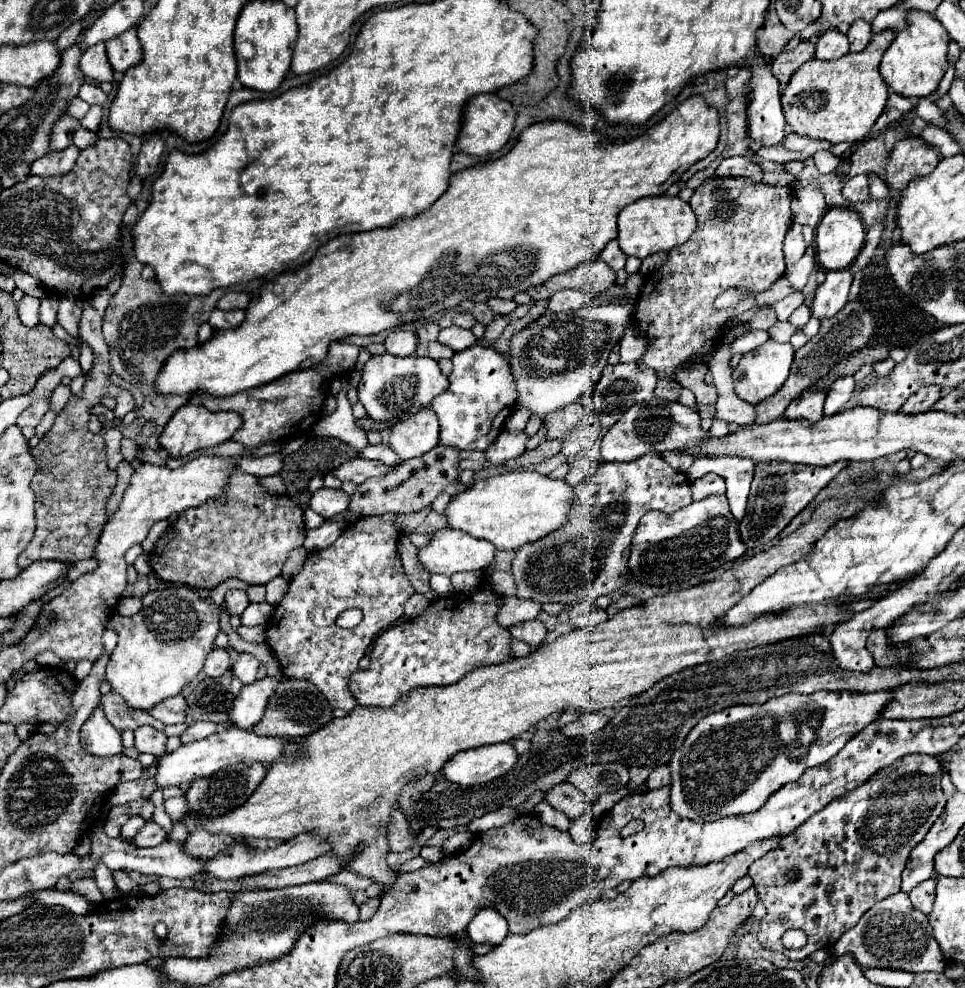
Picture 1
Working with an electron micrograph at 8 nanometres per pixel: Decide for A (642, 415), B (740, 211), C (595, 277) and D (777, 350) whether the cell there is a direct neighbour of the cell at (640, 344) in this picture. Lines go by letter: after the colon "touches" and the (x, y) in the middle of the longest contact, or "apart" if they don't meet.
A: apart
B: touches (645, 340)
C: apart
D: apart

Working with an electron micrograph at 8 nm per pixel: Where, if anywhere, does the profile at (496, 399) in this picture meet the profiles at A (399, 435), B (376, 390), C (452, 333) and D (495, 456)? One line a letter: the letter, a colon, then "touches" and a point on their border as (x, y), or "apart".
A: touches (438, 423)
B: touches (440, 392)
C: touches (467, 348)
D: touches (493, 441)

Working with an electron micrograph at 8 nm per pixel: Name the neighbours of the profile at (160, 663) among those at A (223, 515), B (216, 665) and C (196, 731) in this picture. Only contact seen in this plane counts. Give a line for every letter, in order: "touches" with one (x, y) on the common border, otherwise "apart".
A: touches (185, 585)
B: touches (205, 659)
C: apart

